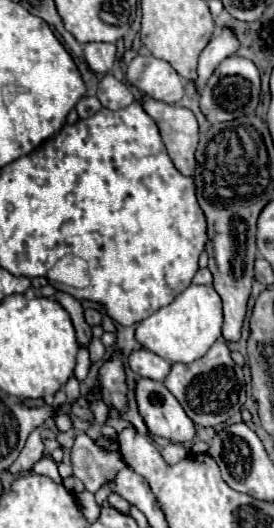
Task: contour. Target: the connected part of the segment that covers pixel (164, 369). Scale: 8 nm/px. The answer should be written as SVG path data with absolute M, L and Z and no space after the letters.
M141 347L137 351L131 351L129 355L129 367L133 373L153 379L153 381L163 381L167 377L167 373L171 371L171 363L159 355L155 355L153 351Z

